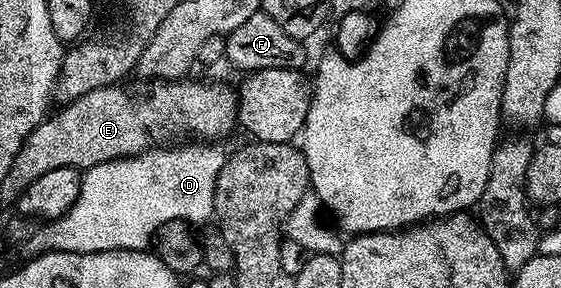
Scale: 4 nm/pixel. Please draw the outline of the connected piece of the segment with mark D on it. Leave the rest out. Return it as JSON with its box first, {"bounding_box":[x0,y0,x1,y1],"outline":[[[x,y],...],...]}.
{"bounding_box":[20,141,228,261],"outline":[[[190,141],[187,147],[170,147],[174,145],[158,145],[153,149],[142,151],[138,155],[130,155],[127,159],[113,159],[112,161],[104,161],[100,165],[92,165],[85,168],[81,172],[82,184],[80,185],[80,193],[76,197],[76,201],[66,210],[66,214],[61,219],[52,219],[43,222],[37,228],[28,241],[24,241],[20,246],[23,260],[29,261],[39,255],[47,255],[53,251],[67,251],[68,253],[96,253],[97,251],[145,251],[151,246],[152,240],[155,238],[158,228],[164,225],[165,222],[173,219],[184,219],[191,225],[198,223],[205,224],[207,220],[214,214],[214,194],[216,193],[216,181],[220,177],[220,169],[226,164],[228,155],[227,152],[222,152],[218,148],[219,144],[214,141]]]}

